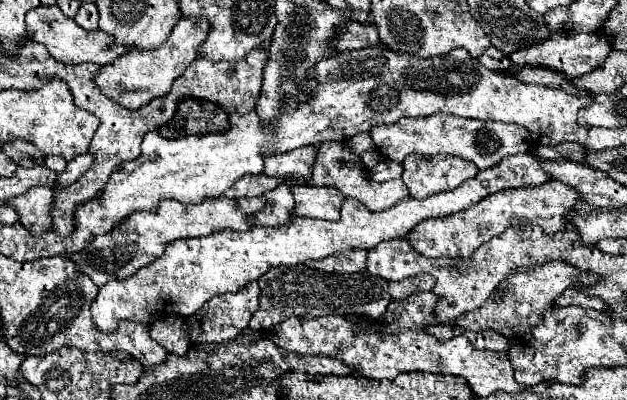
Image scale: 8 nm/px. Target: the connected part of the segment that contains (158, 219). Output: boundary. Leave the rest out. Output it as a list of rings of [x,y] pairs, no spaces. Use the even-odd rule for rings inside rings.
[[[211,197],[211,201],[201,201],[197,205],[183,205],[179,201],[161,201],[157,213],[133,213],[121,227],[115,227],[111,233],[95,237],[85,251],[71,255],[71,261],[79,265],[79,271],[93,279],[95,285],[103,287],[107,281],[121,281],[131,277],[143,265],[149,265],[165,253],[167,243],[187,237],[207,237],[215,231],[247,231],[253,227],[249,219],[265,207],[265,197],[243,197],[227,199]]]

